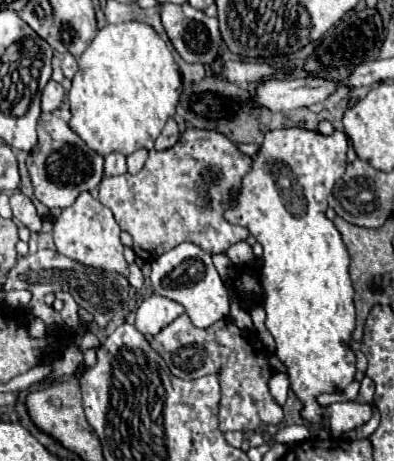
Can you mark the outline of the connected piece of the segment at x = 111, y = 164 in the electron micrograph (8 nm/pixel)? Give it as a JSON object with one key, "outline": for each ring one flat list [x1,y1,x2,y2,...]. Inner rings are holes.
{"outline":[[109,153,105,157,105,175,123,175,127,173,127,163,125,163,123,153]]}

